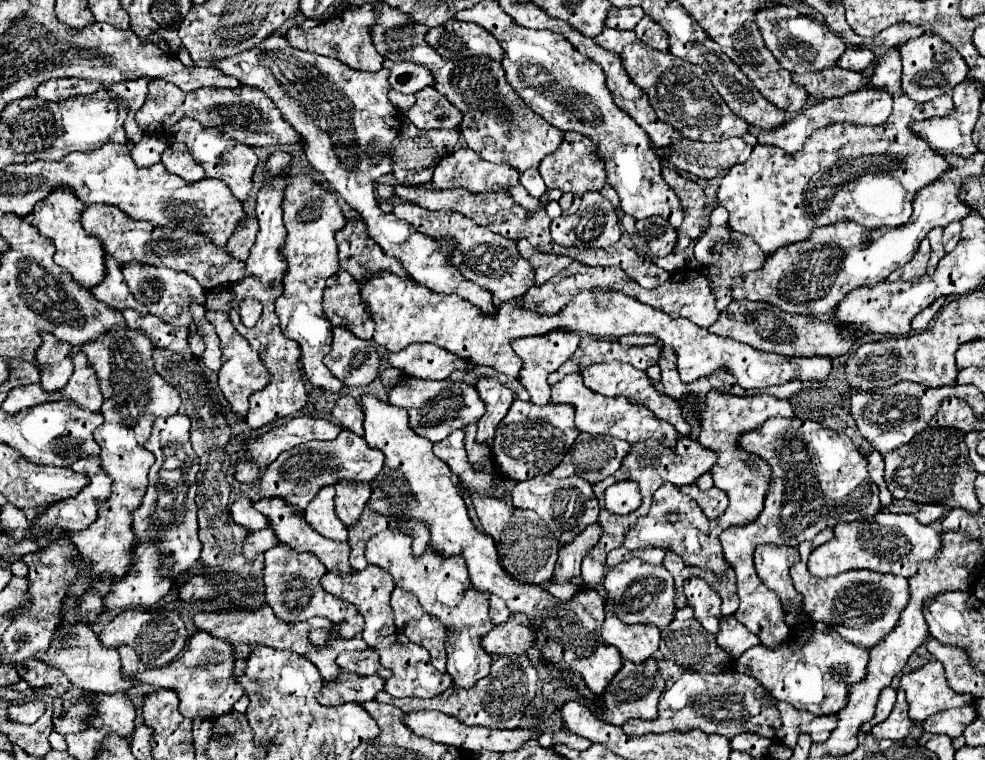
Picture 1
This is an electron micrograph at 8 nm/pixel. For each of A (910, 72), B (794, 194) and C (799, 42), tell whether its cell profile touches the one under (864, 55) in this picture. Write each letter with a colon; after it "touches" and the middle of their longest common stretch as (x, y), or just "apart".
A: apart
B: touches (874, 62)
C: touches (841, 55)

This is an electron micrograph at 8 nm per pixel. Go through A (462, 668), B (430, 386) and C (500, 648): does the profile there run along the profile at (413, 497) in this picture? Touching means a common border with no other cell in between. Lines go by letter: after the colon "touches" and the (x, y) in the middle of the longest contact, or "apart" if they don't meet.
A: touches (466, 568)
B: touches (409, 424)
C: touches (530, 625)

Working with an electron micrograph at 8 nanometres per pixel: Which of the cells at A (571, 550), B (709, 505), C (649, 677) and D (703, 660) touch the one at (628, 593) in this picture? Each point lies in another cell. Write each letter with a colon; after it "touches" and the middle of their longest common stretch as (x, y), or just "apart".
A: apart
B: apart
C: apart
D: touches (671, 621)

